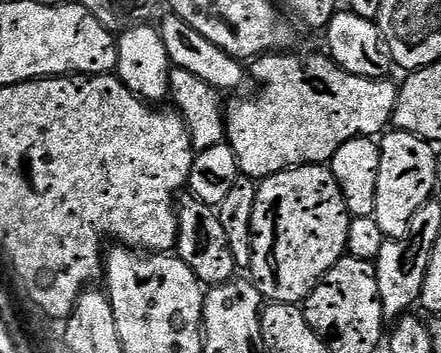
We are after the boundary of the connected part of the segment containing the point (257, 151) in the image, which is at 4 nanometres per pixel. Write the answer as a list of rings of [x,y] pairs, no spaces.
[[[280,51],[275,55],[265,55],[255,58],[250,65],[250,77],[251,80],[253,77],[261,85],[260,94],[257,95],[256,101],[236,101],[232,106],[230,104],[227,106],[226,141],[227,144],[232,146],[234,155],[238,155],[238,167],[243,176],[253,179],[263,179],[273,177],[276,173],[281,173],[287,169],[295,169],[297,165],[324,165],[331,162],[334,151],[338,151],[338,147],[342,147],[342,143],[346,143],[355,137],[379,138],[392,125],[392,116],[394,115],[396,95],[398,92],[397,82],[392,82],[392,79],[371,81],[369,77],[350,75],[350,71],[343,69],[337,61],[332,60],[331,56],[325,55],[323,52],[321,52],[322,54],[296,52]]]

